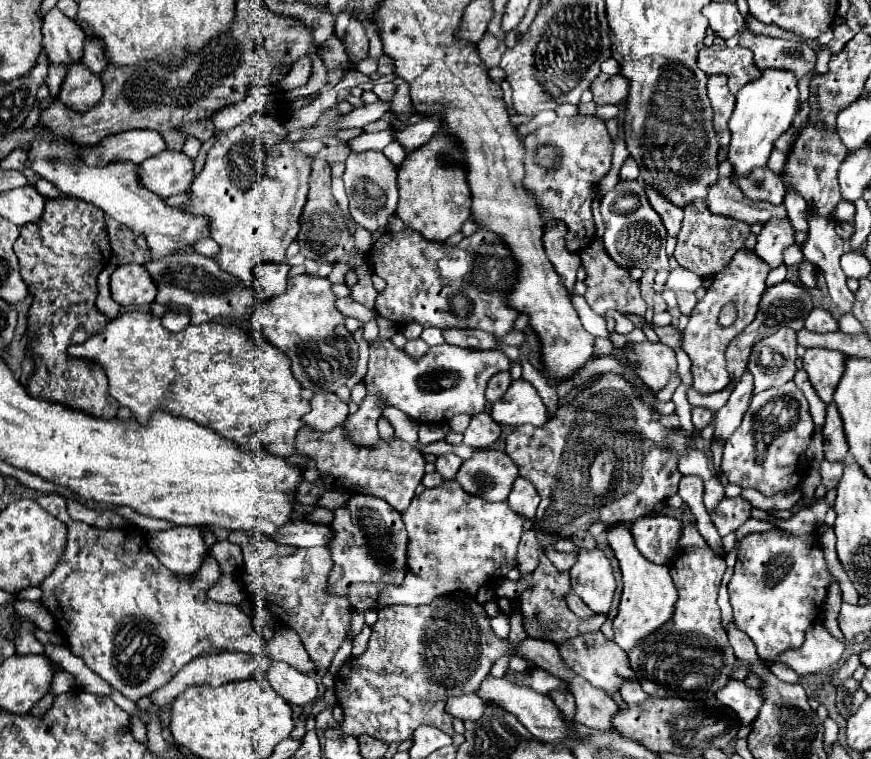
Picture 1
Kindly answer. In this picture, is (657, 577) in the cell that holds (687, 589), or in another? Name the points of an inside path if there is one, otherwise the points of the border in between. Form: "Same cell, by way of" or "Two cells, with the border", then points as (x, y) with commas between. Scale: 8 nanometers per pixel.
Two cells, with the border (629, 652), (643, 637), (654, 633), (660, 626), (663, 626), (670, 620), (674, 613), (677, 590), (672, 576), (670, 576), (669, 567)

